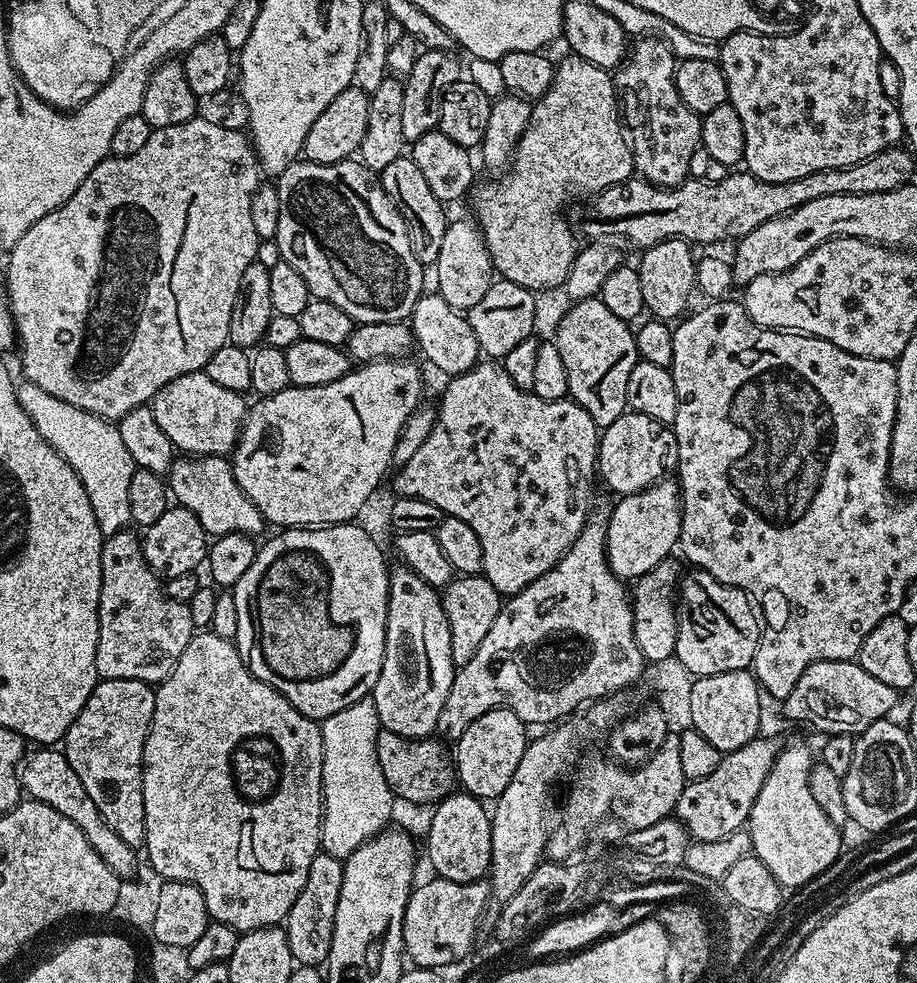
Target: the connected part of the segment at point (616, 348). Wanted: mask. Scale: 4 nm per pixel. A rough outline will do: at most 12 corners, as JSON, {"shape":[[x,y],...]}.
{"shape":[[633,338],[555,344],[569,397],[605,428],[627,411]]}

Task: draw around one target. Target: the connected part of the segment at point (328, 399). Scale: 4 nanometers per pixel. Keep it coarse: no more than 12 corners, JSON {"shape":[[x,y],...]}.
{"shape":[[411,359],[259,397],[231,479],[281,529],[347,524],[393,467]]}

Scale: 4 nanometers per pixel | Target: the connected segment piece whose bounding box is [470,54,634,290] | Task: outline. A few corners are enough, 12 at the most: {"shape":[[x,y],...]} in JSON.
{"shape":[[565,56],[470,196],[493,269],[561,287],[564,203],[634,172],[609,69]]}

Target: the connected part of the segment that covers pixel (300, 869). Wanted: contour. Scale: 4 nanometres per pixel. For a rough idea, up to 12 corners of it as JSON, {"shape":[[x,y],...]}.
{"shape":[[193,635],[144,743],[143,847],[241,934],[321,851],[320,724]]}

